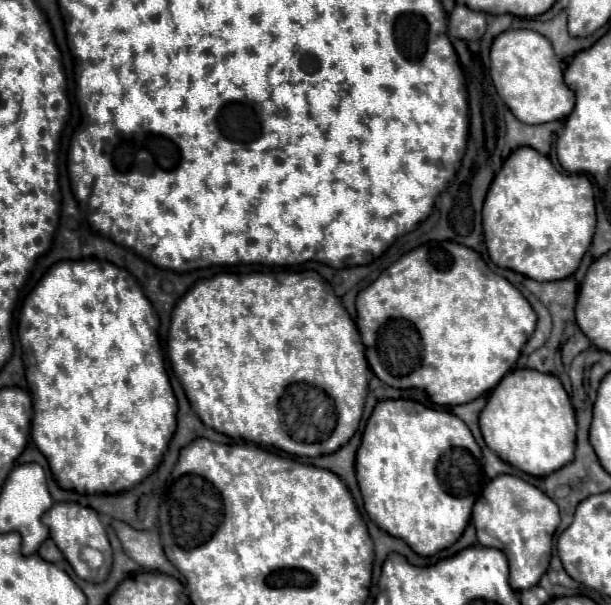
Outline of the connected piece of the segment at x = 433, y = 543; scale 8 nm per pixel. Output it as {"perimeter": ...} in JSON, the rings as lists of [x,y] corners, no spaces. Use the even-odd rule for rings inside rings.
{"perimeter":[[[405,399],[377,403],[363,431],[355,469],[369,519],[385,533],[403,539],[421,557],[431,557],[451,547],[463,535],[471,519],[471,509],[485,485],[485,475],[481,475],[481,449],[469,427],[449,411],[429,409]]]}

